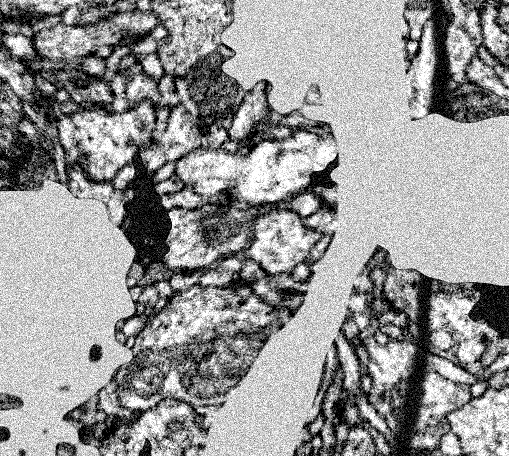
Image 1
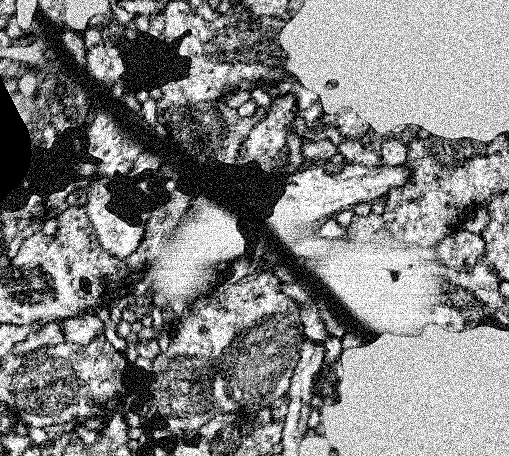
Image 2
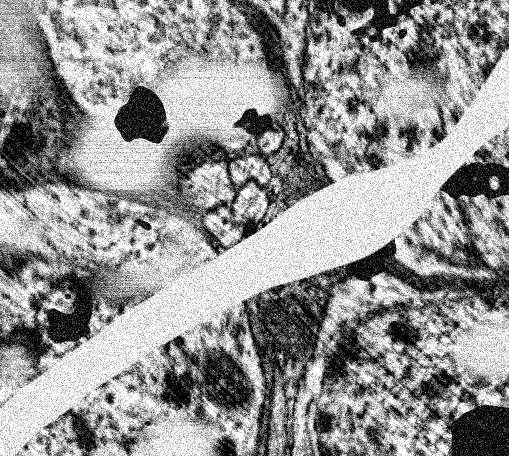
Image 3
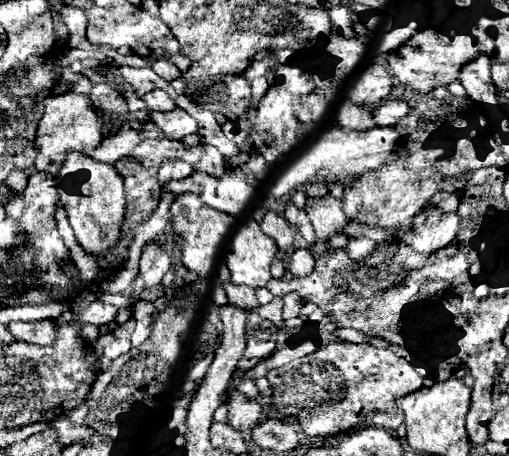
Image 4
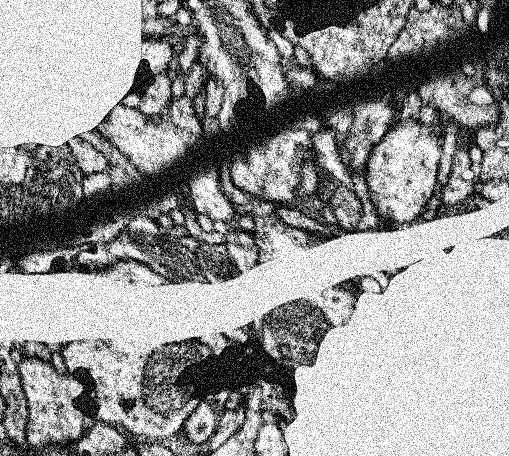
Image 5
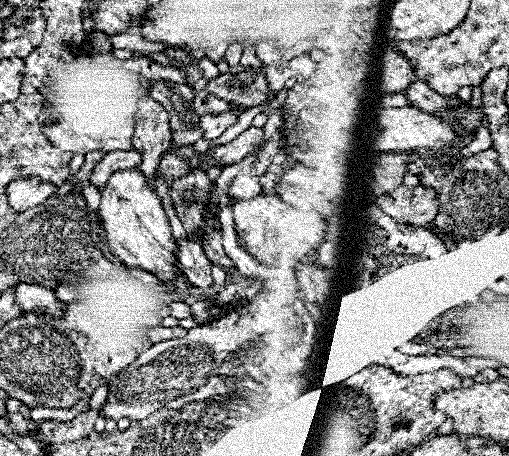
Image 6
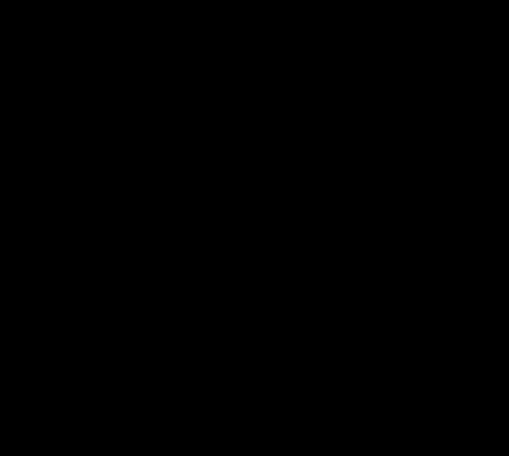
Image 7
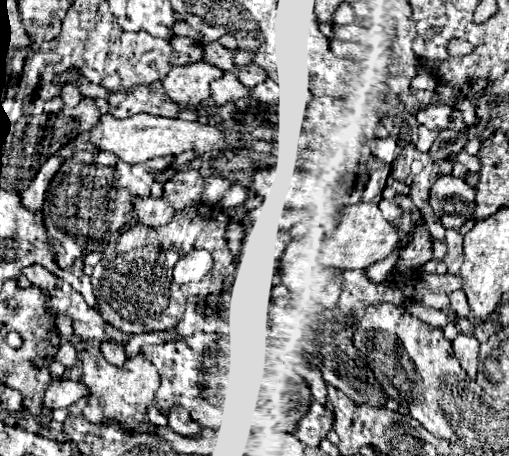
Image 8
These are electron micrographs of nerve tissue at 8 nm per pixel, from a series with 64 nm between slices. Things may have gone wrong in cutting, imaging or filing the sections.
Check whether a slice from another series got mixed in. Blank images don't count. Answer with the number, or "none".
3

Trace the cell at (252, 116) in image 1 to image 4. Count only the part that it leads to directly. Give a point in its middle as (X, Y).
(302, 95)

